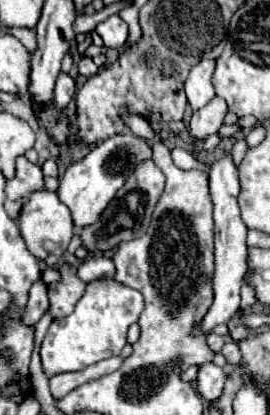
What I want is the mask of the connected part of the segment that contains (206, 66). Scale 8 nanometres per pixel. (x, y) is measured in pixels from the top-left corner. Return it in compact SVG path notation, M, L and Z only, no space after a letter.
M199 60L199 64L191 68L189 78L185 80L187 100L193 110L203 108L215 96L215 88L211 82L213 72L215 72L215 64L217 64L215 60Z

